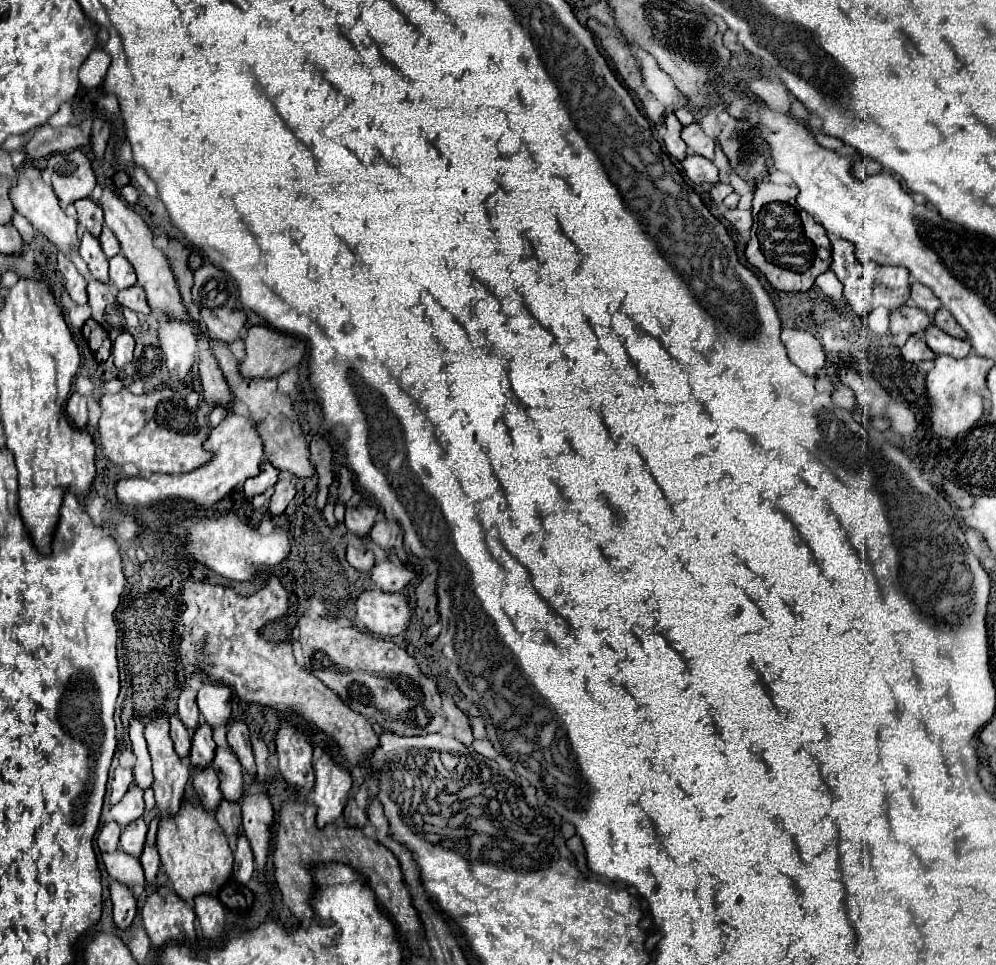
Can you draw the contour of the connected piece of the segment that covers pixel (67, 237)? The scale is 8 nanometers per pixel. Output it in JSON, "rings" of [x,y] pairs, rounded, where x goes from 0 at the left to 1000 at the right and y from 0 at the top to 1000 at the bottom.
{"rings":[[[26,168],[20,178],[18,178],[18,191],[14,193],[14,199],[10,201],[12,205],[12,211],[14,216],[24,224],[28,226],[28,230],[34,234],[34,238],[42,240],[52,253],[58,255],[58,259],[62,259],[66,265],[70,265],[78,253],[80,253],[80,247],[78,247],[78,228],[74,224],[68,224],[60,211],[58,211],[58,203],[56,199],[42,187],[40,182],[40,176],[36,176],[34,172],[30,172],[30,168]]]}

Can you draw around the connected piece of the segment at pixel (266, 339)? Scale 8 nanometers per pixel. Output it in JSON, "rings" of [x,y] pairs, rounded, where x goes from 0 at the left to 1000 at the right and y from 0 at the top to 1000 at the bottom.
{"rings":[[[253,338],[245,350],[247,369],[241,373],[241,388],[249,394],[279,392],[301,377],[307,356],[267,338]]]}

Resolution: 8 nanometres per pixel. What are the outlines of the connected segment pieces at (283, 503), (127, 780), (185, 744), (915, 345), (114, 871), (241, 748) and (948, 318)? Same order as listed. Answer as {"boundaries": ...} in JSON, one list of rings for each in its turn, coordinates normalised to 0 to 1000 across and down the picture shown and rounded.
{"boundaries":[[[[281,497],[277,504],[275,504],[275,512],[271,516],[271,533],[273,535],[281,535],[285,533],[287,524],[291,522],[291,518],[295,516],[297,508],[295,508],[295,502],[289,499],[289,497]]],[[[116,796],[114,800],[114,808],[112,808],[112,833],[118,833],[122,829],[122,825],[129,821],[131,812],[135,810],[135,802],[127,796]]],[[[177,742],[171,744],[171,765],[173,765],[173,769],[175,769],[177,781],[179,781],[181,785],[187,785],[189,779],[191,779],[191,771],[193,771],[193,769],[191,769],[191,763],[189,763],[185,750],[183,750]]],[[[914,348],[912,354],[906,361],[906,369],[908,369],[910,375],[916,375],[916,377],[940,371],[940,367],[932,361],[932,356],[928,354],[926,348]]],[[[116,881],[112,885],[102,885],[102,891],[104,891],[104,897],[106,897],[112,912],[116,912],[129,920],[133,920],[135,916],[147,918],[141,891],[127,887],[122,881]]],[[[233,748],[231,759],[229,759],[229,771],[239,783],[239,790],[243,792],[245,800],[249,806],[257,806],[257,792],[255,792],[255,781],[253,781],[253,771],[249,765],[249,754],[245,748]]],[[[944,319],[940,325],[938,325],[938,336],[948,342],[950,346],[958,348],[958,350],[970,350],[970,344],[964,340],[964,336],[958,332],[958,327],[950,321],[950,319]]]]}

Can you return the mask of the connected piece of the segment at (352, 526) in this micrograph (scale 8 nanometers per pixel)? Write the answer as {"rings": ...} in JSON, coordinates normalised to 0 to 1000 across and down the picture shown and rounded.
{"rings":[[[359,524],[355,528],[347,528],[347,547],[359,558],[367,558],[373,549],[380,535],[380,526],[376,524]]]}

